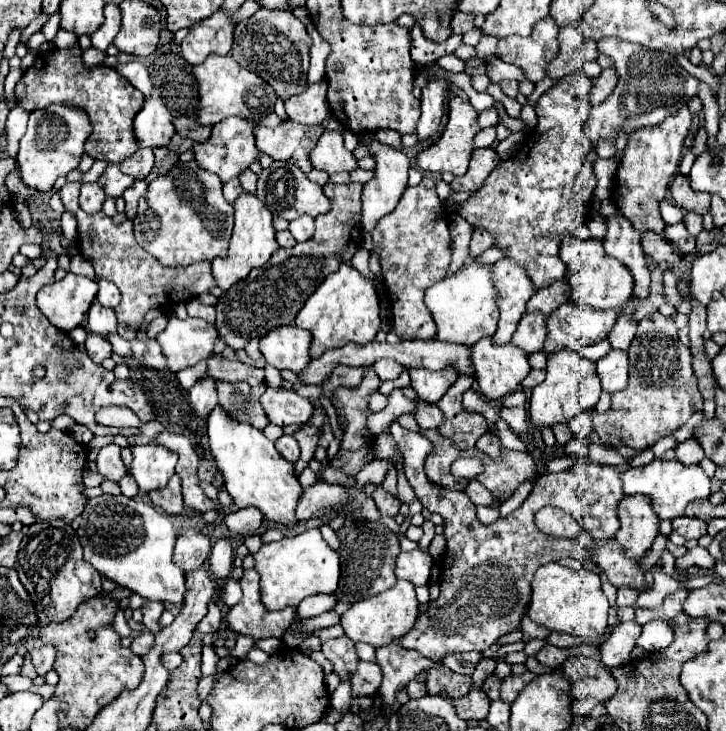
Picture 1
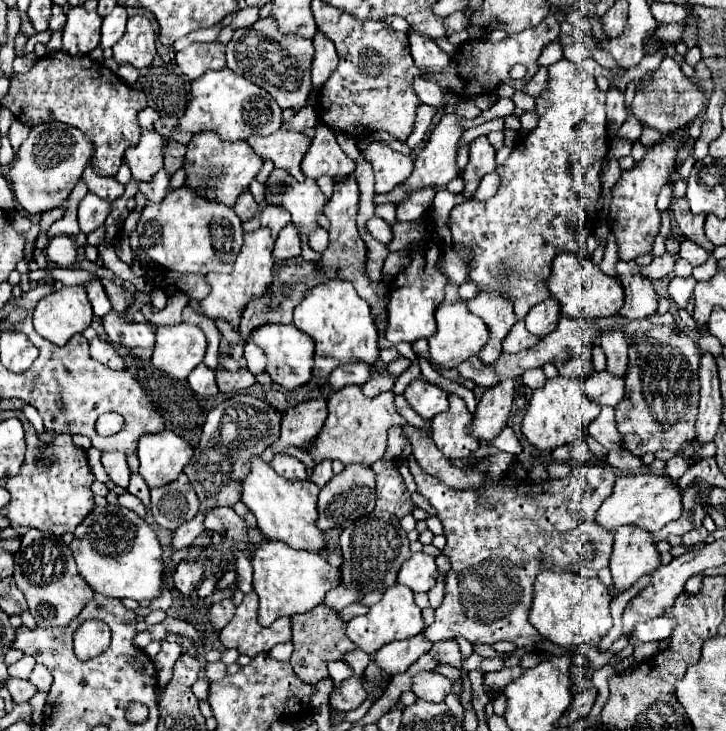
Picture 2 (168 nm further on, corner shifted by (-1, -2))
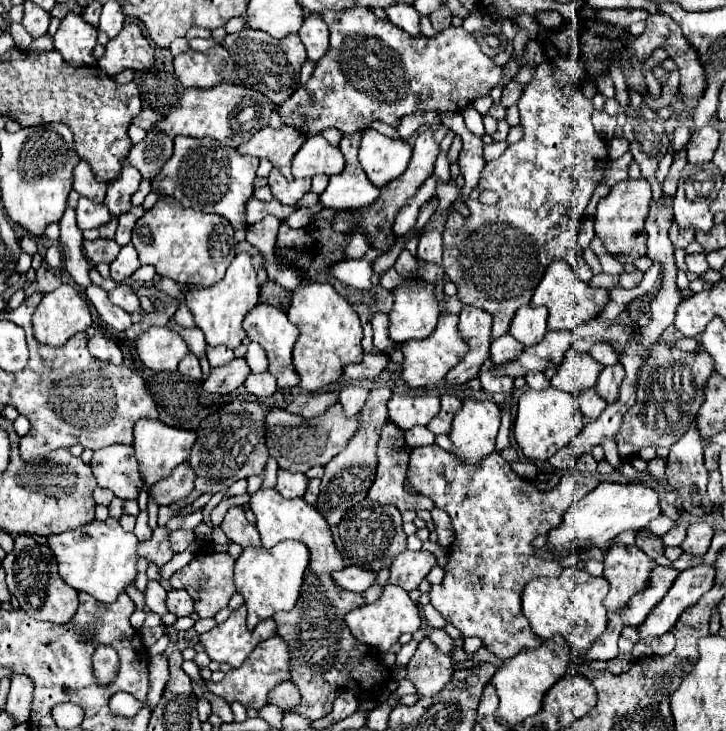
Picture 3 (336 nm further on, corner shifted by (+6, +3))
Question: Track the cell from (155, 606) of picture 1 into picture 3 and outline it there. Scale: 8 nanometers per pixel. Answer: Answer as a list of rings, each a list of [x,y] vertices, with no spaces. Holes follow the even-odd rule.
[[[155,654],[149,658],[149,696],[147,696],[147,704],[151,708],[157,706],[163,688],[167,684],[169,678],[169,668],[167,668],[167,656],[165,654]]]

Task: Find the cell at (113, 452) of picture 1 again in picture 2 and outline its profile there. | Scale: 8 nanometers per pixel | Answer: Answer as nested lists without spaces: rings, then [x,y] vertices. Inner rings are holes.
[[[112,451],[112,453],[102,453],[102,467],[106,469],[108,477],[120,485],[120,487],[128,487],[130,481],[130,467],[126,461],[126,455]]]

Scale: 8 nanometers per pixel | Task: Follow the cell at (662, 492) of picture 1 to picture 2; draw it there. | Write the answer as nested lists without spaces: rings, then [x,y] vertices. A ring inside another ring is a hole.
[[[640,473],[616,479],[612,493],[604,499],[604,503],[596,511],[596,523],[608,531],[616,531],[622,525],[636,525],[646,531],[658,531],[670,521],[680,519],[680,515],[682,515],[682,495],[678,487],[664,475]]]

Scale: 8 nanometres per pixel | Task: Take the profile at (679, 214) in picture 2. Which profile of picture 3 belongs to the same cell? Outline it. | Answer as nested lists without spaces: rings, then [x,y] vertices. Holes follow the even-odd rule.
[[[671,224],[671,228],[669,228],[669,236],[671,236],[671,242],[673,242],[677,248],[685,248],[685,246],[695,238],[695,230]]]

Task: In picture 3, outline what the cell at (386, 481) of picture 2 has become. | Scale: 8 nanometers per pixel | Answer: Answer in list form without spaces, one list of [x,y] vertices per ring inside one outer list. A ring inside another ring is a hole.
[[[385,424],[379,436],[379,446],[377,446],[377,458],[379,458],[379,466],[377,466],[377,476],[375,482],[369,490],[369,498],[373,502],[379,504],[393,504],[397,506],[401,512],[405,510],[433,510],[433,502],[425,496],[415,496],[415,494],[405,494],[403,490],[403,482],[405,482],[405,472],[409,466],[409,446],[403,438],[403,430],[399,430],[395,424]]]

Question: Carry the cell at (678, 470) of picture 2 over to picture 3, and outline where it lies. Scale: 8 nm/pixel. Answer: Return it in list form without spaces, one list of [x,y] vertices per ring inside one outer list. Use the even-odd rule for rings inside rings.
[[[653,458],[653,460],[649,460],[649,468],[647,468],[647,472],[651,474],[651,476],[655,476],[655,478],[659,478],[659,480],[665,480],[665,472],[667,472],[667,460],[663,460],[663,458]]]

